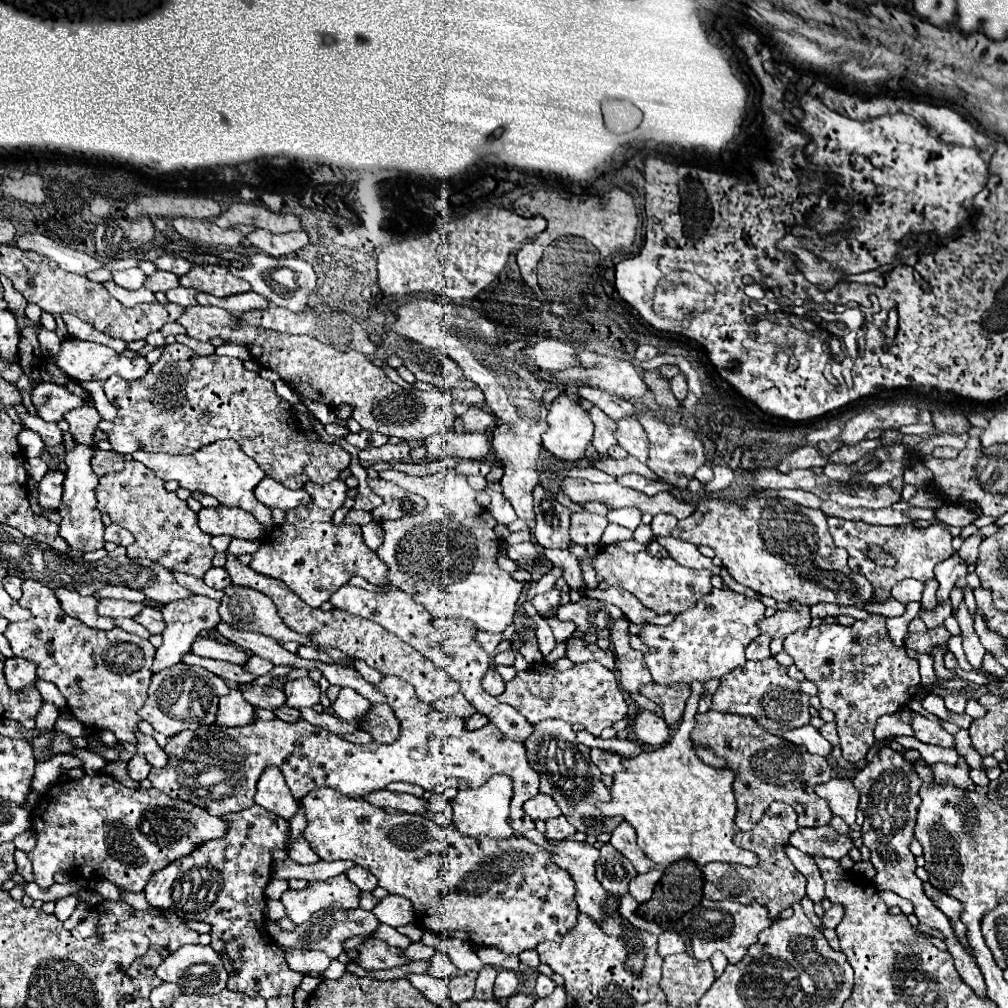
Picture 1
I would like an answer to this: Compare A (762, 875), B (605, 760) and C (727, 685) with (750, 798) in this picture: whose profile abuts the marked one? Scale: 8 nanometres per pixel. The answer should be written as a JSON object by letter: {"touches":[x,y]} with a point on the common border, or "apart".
{"A":{"touches":[765,811]},"B":"apart","C":{"touches":[749,716]}}

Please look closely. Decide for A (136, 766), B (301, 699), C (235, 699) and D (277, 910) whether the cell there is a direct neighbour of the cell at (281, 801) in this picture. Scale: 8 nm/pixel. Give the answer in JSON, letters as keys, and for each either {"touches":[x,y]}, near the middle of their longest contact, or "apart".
{"A":"apart","B":"apart","C":"apart","D":"apart"}

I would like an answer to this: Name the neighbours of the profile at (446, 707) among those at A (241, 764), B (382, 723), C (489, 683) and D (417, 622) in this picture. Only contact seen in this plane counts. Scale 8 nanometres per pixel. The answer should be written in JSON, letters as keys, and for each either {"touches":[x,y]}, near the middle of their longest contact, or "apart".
{"A":{"touches":[446,714]},"B":"apart","C":"apart","D":{"touches":[468,700]}}

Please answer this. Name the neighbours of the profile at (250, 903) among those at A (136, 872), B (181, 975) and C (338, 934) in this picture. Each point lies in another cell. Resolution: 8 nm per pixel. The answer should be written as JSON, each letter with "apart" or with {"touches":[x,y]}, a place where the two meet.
{"A":{"touches":[190,852]},"B":{"touches":[222,963]},"C":{"touches":[272,937]}}

